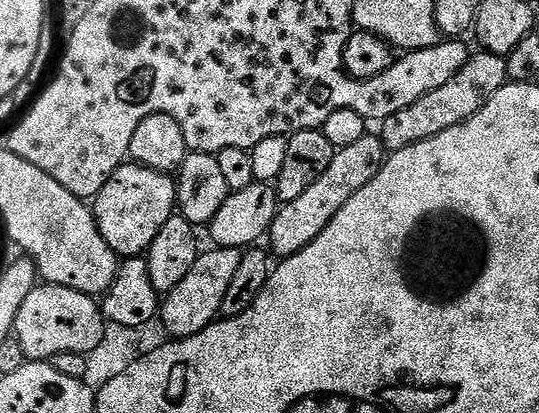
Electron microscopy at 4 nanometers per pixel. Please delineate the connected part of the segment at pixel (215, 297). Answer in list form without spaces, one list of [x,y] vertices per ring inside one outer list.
[[[231,246],[205,249],[194,260],[194,268],[183,278],[182,284],[174,288],[163,299],[159,319],[164,322],[173,339],[189,338],[198,332],[209,329],[221,317],[220,309],[227,295],[227,289],[238,270],[241,251]]]

